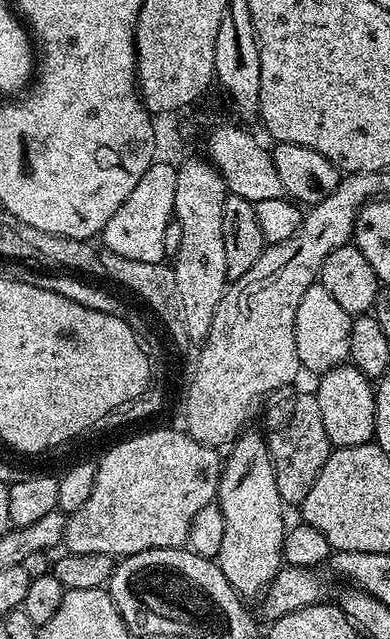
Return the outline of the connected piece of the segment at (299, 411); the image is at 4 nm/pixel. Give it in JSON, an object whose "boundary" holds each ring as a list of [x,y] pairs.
{"boundary":[[[312,391],[293,392],[282,404],[275,405],[266,414],[265,420],[269,423],[269,457],[273,463],[281,503],[300,506],[307,498],[319,470],[323,470],[331,451],[327,430],[323,430],[323,414],[319,414],[317,397]]]}

